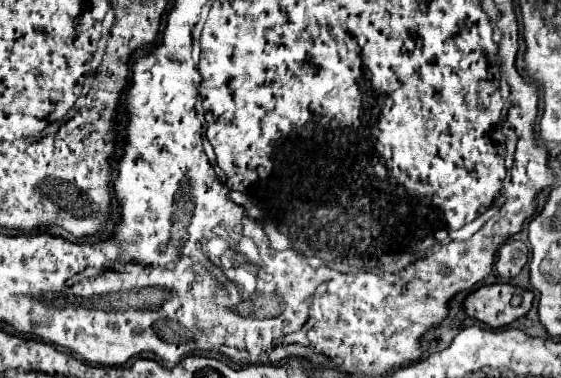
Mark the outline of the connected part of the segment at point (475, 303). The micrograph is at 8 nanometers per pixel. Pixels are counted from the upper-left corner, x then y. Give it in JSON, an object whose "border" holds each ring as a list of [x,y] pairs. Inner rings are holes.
{"border":[[[491,283],[483,285],[467,297],[467,313],[489,327],[507,327],[515,319],[529,313],[533,303],[533,291],[517,287],[513,283]],[[521,295],[523,305],[513,307],[511,297]]]}

